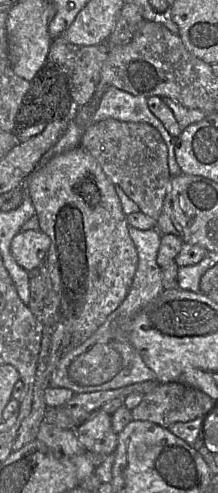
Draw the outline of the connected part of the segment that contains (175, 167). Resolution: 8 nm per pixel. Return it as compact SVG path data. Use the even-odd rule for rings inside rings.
M107 87L93 116L96 123L105 119L116 119L123 122L145 122L158 130L168 148L168 166L171 177L182 174L175 156L175 140L163 123L150 111L147 98L133 95L116 87Z

